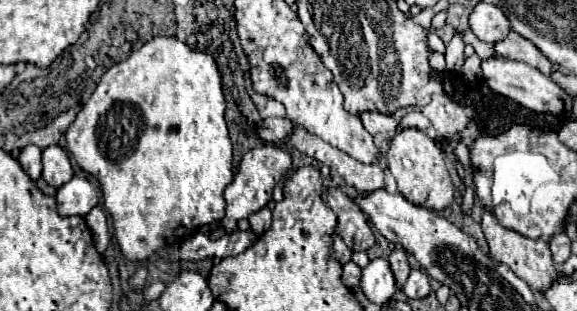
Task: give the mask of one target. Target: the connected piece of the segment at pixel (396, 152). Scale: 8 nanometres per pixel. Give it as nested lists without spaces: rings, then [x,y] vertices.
[[[420,129],[396,131],[396,135],[392,135],[392,139],[390,139],[386,161],[388,161],[390,173],[394,175],[394,179],[398,183],[398,193],[402,197],[406,197],[410,203],[428,207],[428,209],[436,209],[436,211],[446,209],[452,203],[454,185],[448,175],[444,155],[442,155],[440,147],[434,143],[434,139],[424,135]]]

